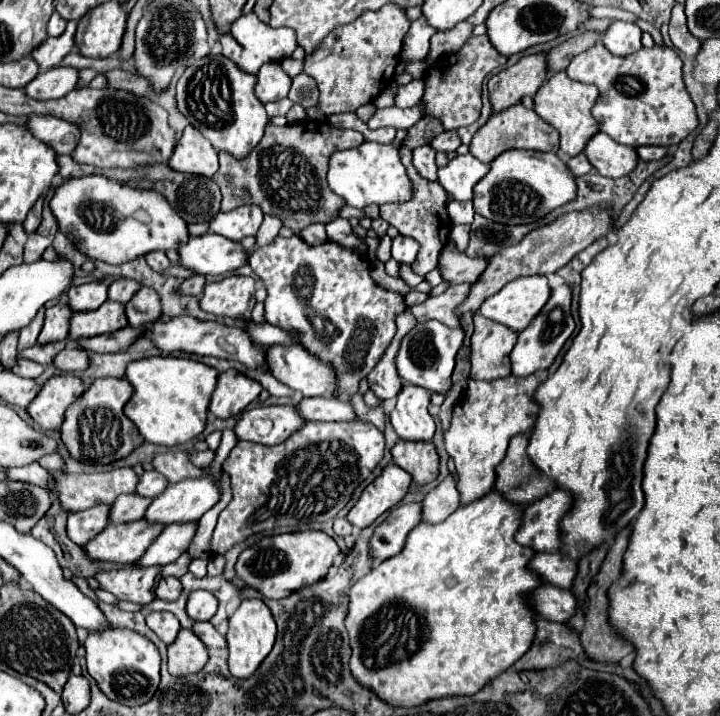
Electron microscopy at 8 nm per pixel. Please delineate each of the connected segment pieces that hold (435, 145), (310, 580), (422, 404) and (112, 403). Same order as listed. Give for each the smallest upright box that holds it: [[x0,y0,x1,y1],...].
[[430,131,460,153],[236,531,340,599],[390,385,436,441],[62,379,140,465]]

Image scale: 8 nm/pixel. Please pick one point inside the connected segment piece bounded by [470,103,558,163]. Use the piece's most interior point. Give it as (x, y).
(516, 128)

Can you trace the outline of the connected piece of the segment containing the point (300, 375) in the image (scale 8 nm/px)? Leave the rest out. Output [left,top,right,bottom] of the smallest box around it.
[266,345,336,397]

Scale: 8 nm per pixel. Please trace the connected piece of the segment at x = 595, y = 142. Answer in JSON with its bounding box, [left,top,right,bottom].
[584,133,638,179]

